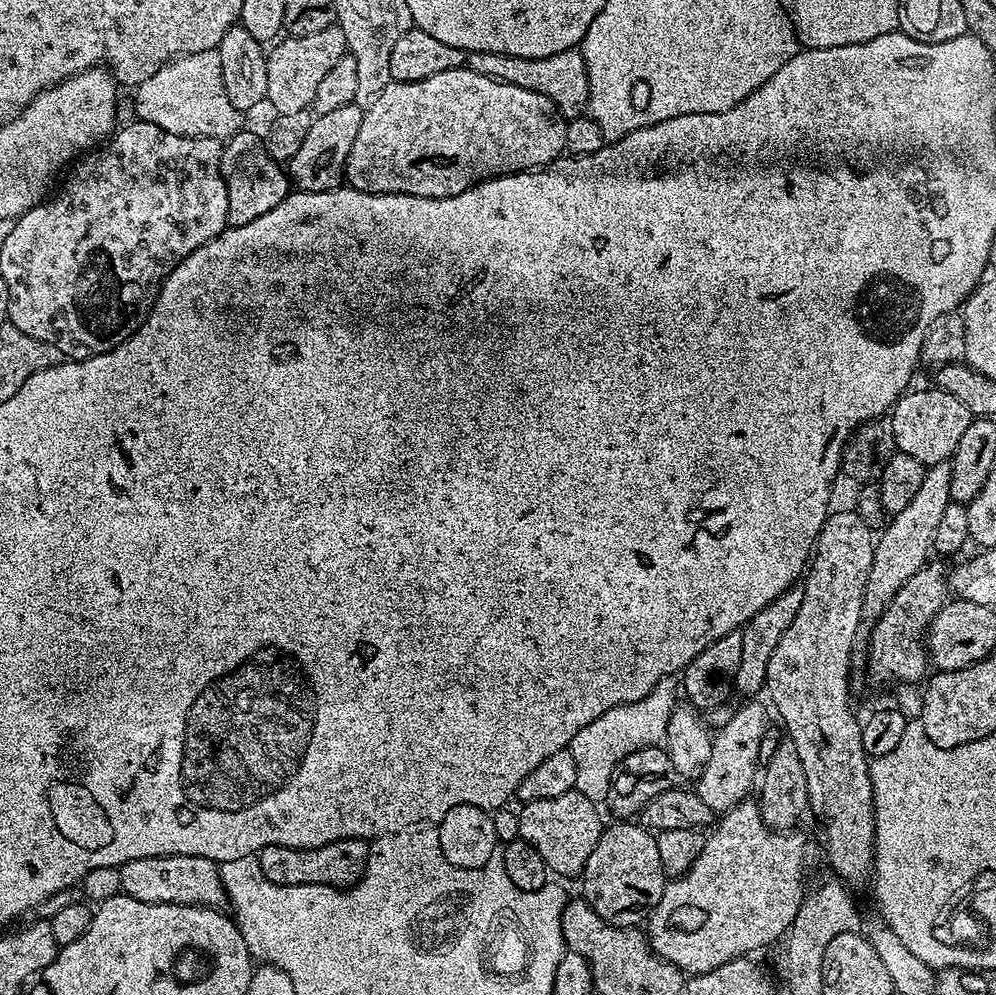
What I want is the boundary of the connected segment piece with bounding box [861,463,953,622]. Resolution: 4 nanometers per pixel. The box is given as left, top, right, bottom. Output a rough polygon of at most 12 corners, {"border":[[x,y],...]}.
{"border":[[933,464],[875,541],[861,617],[875,621],[929,563],[950,503]]}

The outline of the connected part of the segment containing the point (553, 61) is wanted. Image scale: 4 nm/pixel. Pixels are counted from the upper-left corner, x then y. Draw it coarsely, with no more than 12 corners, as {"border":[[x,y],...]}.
{"border":[[576,48],[546,58],[469,52],[474,74],[534,90],[565,121],[588,111]]}

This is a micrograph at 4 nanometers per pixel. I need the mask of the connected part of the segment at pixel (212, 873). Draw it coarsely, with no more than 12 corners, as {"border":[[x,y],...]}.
{"border":[[190,854],[121,864],[138,902],[223,909],[220,865]]}

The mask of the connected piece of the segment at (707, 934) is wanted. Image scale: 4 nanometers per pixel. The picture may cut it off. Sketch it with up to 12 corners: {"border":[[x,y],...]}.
{"border":[[752,798],[723,813],[646,921],[709,972],[781,939],[804,840]]}

